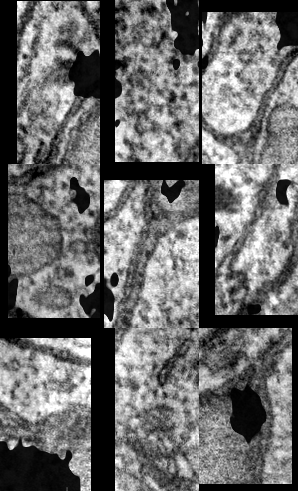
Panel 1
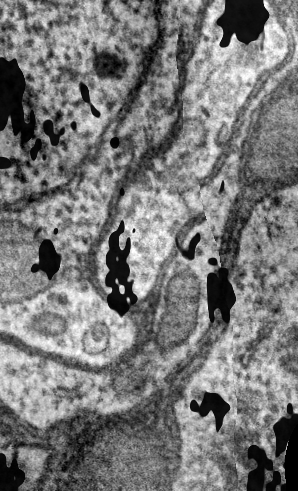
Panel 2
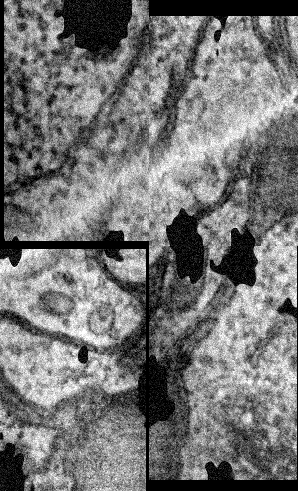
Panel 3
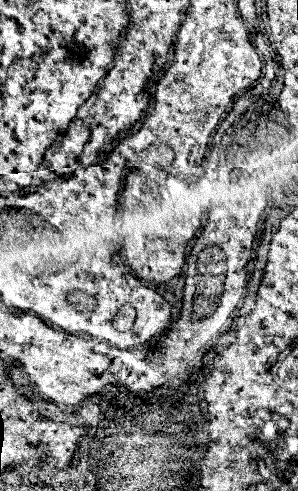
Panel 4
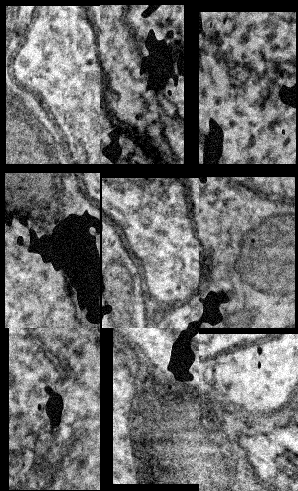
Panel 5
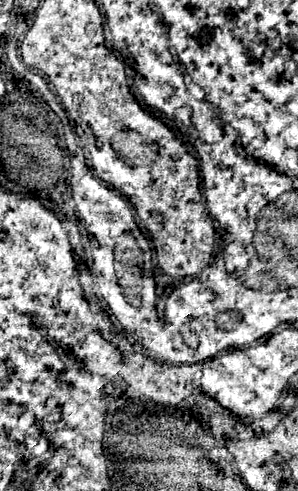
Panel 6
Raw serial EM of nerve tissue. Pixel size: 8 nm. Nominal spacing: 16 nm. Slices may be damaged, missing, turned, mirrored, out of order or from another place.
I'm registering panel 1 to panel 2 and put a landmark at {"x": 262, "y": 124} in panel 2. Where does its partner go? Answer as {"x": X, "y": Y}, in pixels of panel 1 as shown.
{"x": 81, "y": 142}

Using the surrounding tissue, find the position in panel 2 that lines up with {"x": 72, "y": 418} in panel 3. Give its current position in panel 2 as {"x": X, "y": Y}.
{"x": 67, "y": 438}

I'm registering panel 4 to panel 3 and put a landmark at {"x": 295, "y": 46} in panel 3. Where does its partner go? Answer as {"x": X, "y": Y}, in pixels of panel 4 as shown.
{"x": 275, "y": 29}

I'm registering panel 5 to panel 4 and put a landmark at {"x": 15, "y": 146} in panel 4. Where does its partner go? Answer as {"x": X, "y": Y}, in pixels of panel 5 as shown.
{"x": 250, "y": 153}

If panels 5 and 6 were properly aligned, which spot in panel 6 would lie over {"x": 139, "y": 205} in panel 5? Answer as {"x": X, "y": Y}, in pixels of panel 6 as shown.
{"x": 150, "y": 180}

